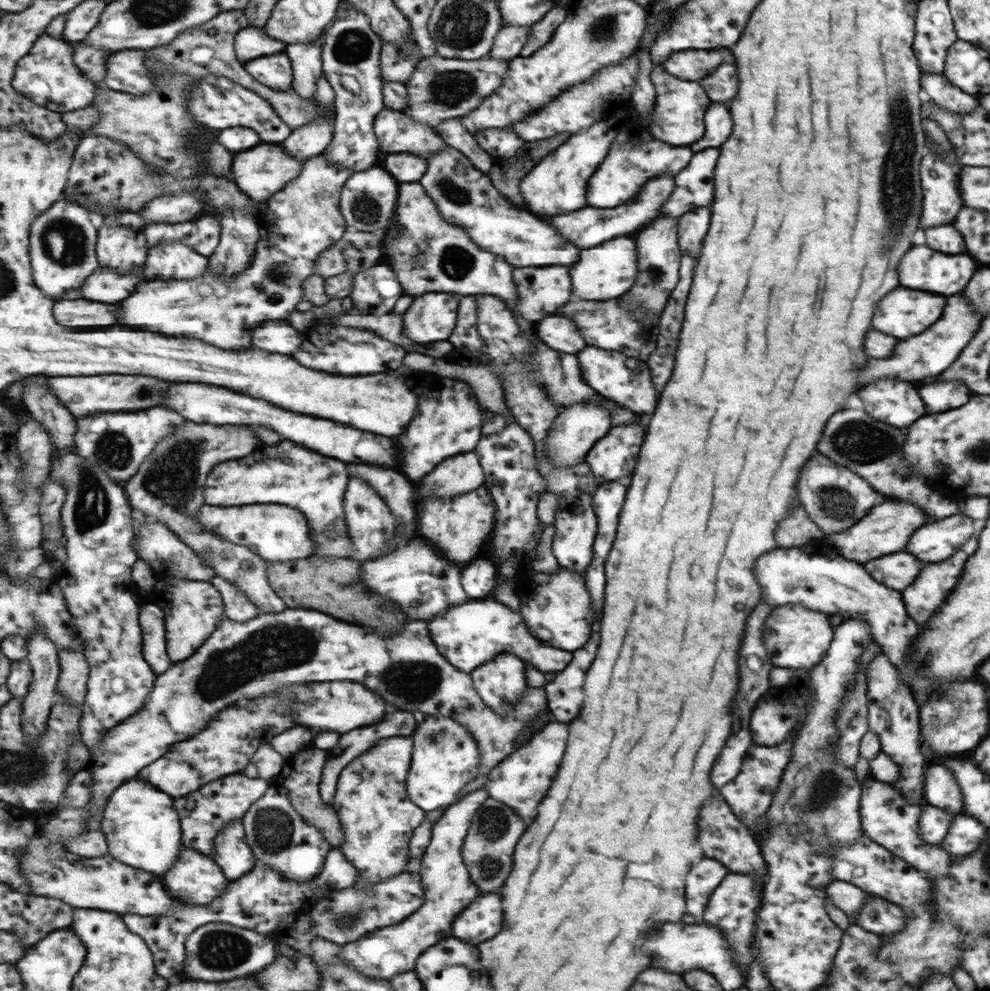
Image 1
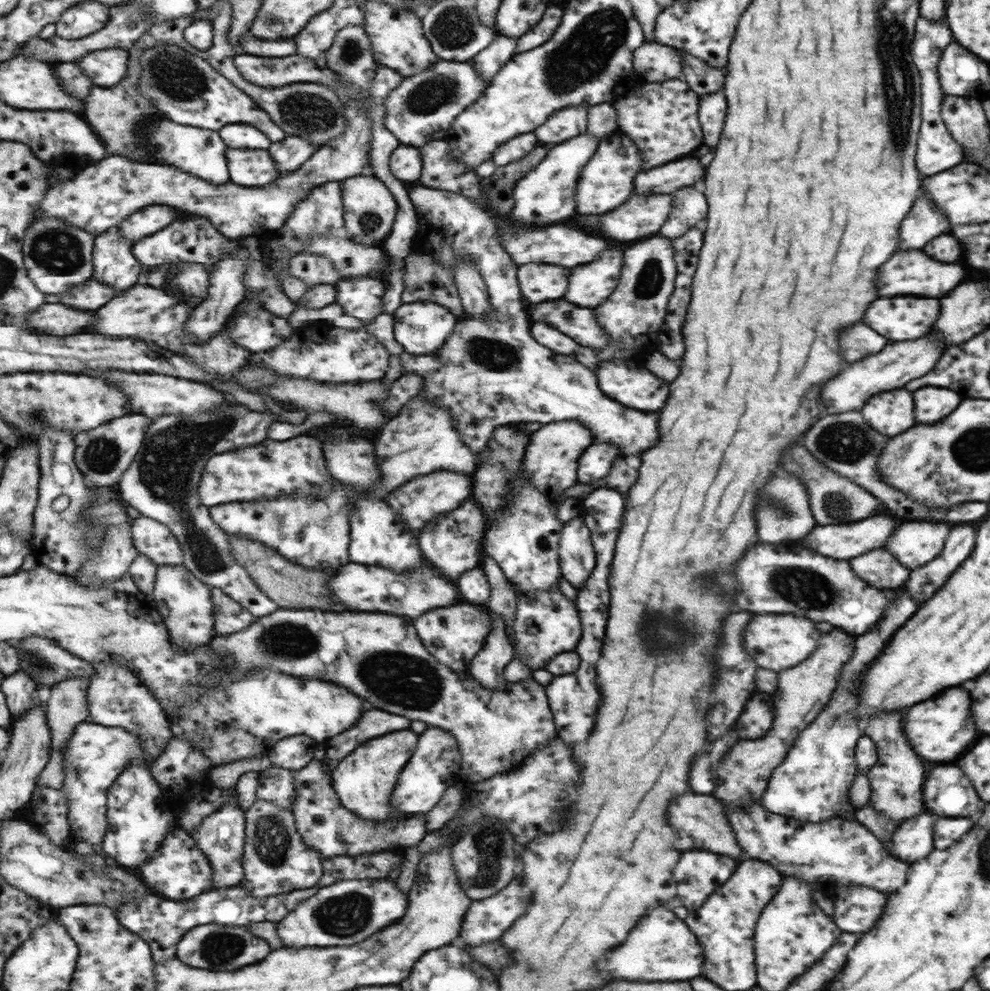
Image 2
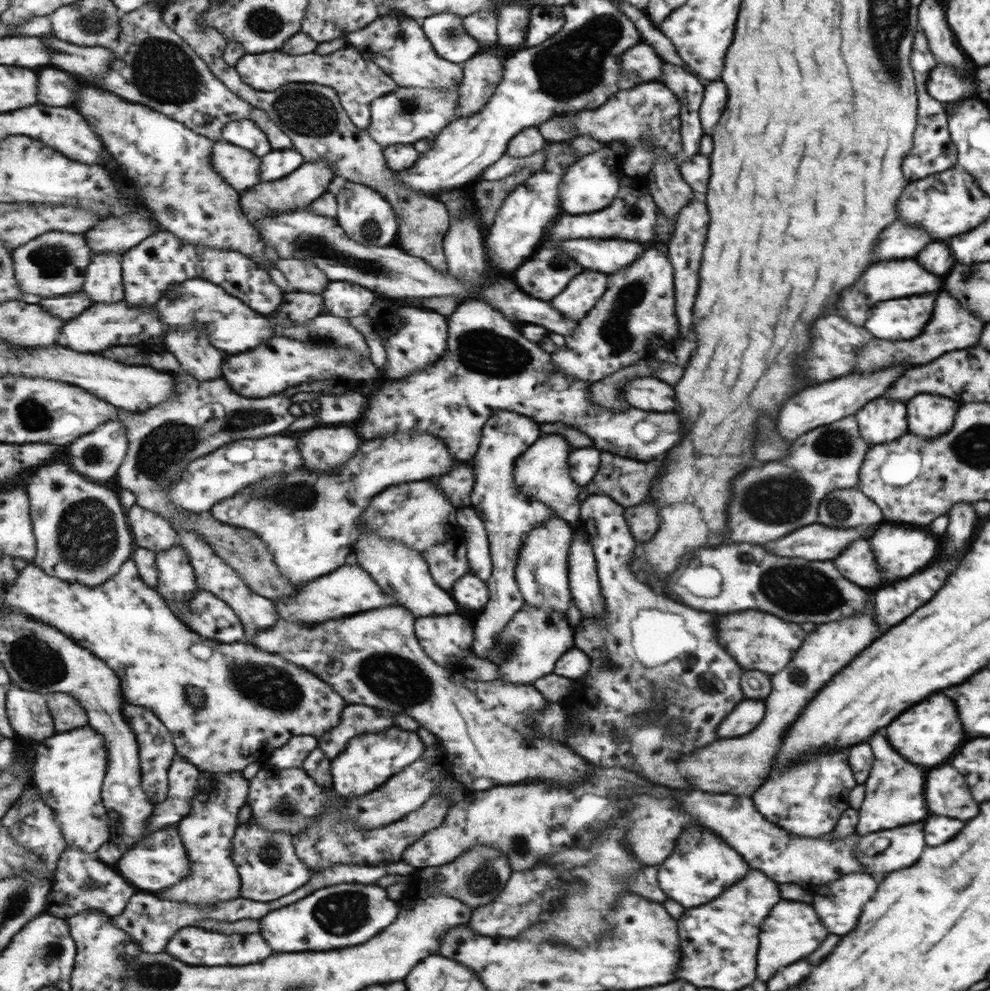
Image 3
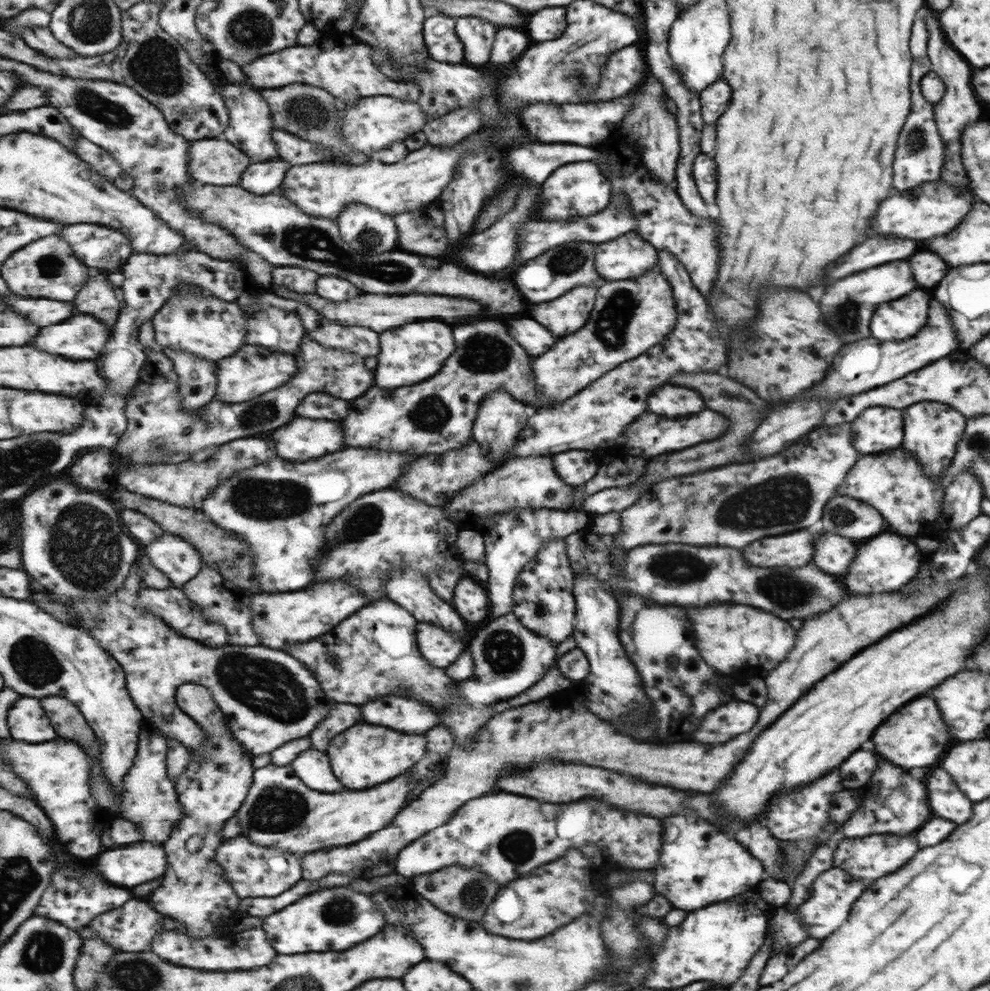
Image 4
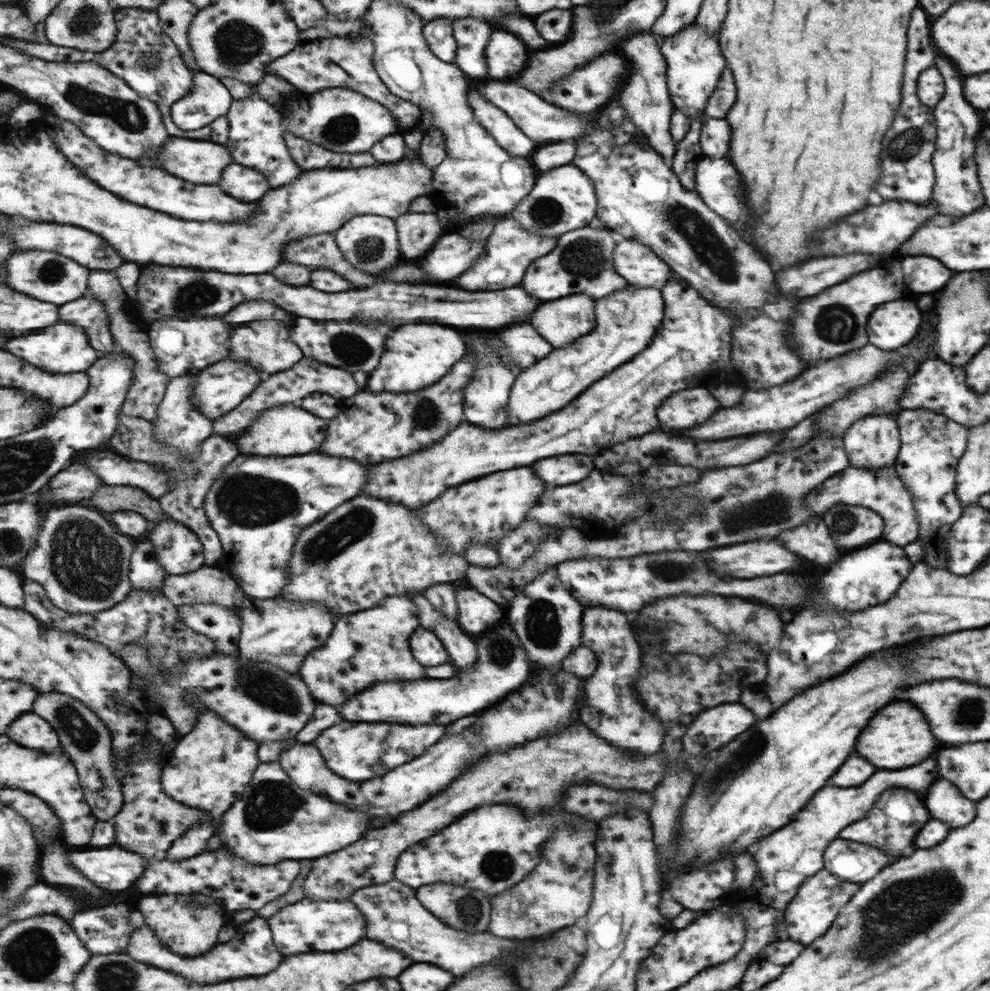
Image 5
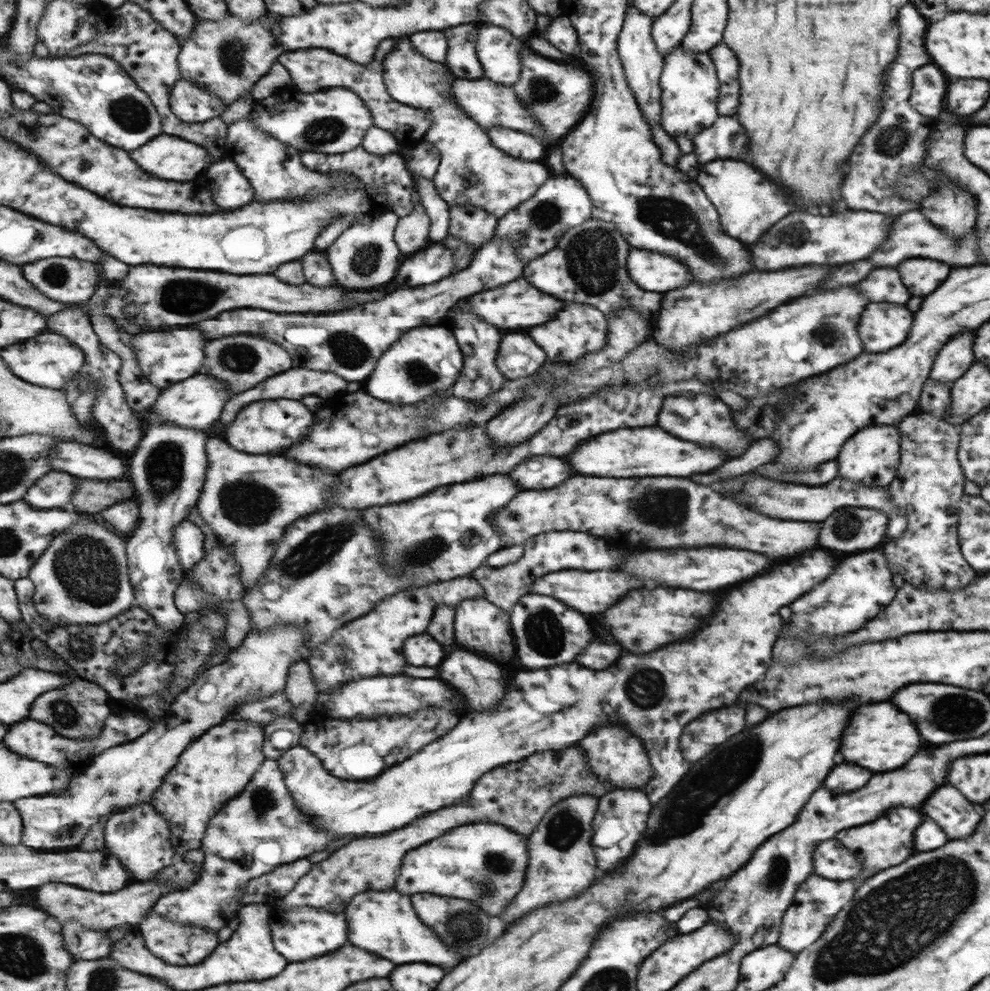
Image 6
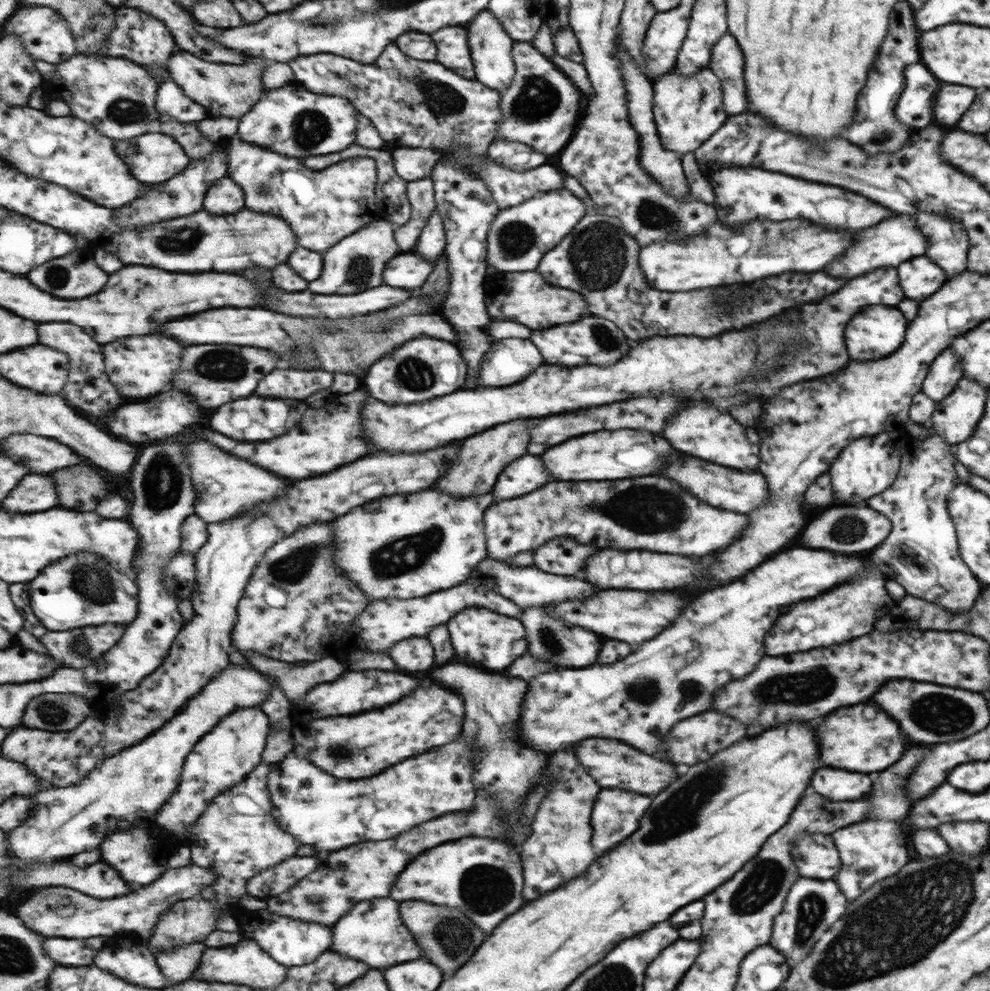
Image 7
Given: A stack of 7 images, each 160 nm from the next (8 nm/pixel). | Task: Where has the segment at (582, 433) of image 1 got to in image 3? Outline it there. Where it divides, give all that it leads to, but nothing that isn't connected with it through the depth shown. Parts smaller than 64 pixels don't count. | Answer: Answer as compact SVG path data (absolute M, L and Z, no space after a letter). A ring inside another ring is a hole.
M541 434L537 442L515 460L517 464L513 475L517 489L521 493L548 505L557 517L568 521L574 527L578 524L580 516L580 501L576 497L580 490L569 471L567 454L572 450L573 448L560 435Z

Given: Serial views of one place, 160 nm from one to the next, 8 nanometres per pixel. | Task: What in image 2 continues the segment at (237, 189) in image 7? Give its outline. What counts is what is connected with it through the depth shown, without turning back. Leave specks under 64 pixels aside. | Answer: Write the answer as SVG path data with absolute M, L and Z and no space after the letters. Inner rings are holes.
M288 136L284 141L272 144L269 152L273 152L273 160L280 172L299 170L317 152L312 140L303 136Z

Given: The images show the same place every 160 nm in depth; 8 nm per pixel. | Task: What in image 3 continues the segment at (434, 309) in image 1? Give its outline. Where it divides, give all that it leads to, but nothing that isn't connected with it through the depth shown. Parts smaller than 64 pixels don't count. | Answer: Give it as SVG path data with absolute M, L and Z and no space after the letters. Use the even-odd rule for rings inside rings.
M407 305L401 306L401 310L397 312L399 316L395 318L395 322L387 324L385 330L381 332L383 344L387 346L387 366L385 366L385 374L389 378L405 378L415 370L421 370L423 366L431 364L440 358L447 350L445 348L445 340L448 338L447 334L447 317L442 314L435 314L433 312L425 312L421 308L407 308Z

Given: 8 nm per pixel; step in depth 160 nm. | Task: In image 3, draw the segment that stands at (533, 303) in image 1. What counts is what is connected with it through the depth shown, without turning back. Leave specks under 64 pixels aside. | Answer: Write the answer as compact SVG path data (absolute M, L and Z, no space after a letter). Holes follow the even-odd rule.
M541 248L529 260L525 260L521 268L517 268L517 272L513 274L513 280L527 296L539 298L539 300L551 300L581 270L583 268L577 266L573 258L569 260L565 252Z

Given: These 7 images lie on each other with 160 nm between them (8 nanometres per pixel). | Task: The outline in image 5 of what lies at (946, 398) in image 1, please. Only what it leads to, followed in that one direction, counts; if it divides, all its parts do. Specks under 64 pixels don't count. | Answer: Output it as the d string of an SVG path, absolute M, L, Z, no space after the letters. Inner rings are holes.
M924 408L900 410L895 418L899 424L900 451L892 467L912 495L919 523L916 540L921 540L923 549L921 562L945 569L948 567L946 539L962 511L955 491L956 466L967 450L968 430L943 413Z

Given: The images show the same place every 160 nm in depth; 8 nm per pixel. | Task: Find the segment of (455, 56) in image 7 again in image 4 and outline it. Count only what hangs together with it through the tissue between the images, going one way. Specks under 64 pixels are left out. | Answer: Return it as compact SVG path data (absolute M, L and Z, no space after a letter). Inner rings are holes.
M457 17L455 19L456 35L464 45L463 64L481 68L487 64L489 53L496 33L496 25L477 17Z

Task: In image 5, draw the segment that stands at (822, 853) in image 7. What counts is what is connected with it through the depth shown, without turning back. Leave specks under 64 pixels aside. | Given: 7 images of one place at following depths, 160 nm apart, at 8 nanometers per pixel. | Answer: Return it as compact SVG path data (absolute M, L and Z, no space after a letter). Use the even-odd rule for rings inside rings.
M833 839L833 844L828 844L823 852L824 868L827 872L833 872L833 876L853 883L865 883L877 872L881 872L883 866L888 866L896 858L889 858L881 854L879 850L871 848L871 845L857 844L857 841Z

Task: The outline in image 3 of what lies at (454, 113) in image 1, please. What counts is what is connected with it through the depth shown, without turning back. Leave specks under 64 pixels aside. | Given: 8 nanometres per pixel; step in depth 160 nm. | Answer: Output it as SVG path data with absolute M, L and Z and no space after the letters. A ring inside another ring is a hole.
M458 86L454 90L400 87L400 90L375 100L372 104L372 121L367 128L371 138L384 147L394 144L414 145L421 139L433 139L454 120Z

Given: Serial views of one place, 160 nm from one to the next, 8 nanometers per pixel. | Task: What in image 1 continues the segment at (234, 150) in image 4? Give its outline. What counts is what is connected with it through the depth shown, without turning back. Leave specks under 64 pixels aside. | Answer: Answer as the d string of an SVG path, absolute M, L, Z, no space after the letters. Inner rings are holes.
M265 144L265 146L255 146L255 148L247 150L247 152L235 154L235 160L233 160L235 182L255 202L268 201L277 192L283 191L303 171L306 161L299 160L292 153L285 154L285 150L287 149L283 145L271 146L271 144Z

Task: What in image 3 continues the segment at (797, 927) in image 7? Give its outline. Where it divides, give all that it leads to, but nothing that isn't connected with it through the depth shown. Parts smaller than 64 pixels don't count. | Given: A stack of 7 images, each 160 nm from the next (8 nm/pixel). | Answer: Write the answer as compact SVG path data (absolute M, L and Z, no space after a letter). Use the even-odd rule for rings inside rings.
M849 873L841 875L833 882L828 882L822 885L814 885L809 888L811 894L812 908L816 910L818 916L820 916L821 922L825 920L825 928L829 928L829 934L847 934L853 930L857 918L859 918L859 912L861 912L861 906L873 898L875 895L875 888L878 883L869 873Z

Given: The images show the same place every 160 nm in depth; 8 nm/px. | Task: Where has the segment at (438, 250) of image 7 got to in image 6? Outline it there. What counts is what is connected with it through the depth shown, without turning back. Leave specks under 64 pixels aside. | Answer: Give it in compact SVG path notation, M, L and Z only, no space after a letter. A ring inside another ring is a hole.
M412 172L416 182L417 190L421 195L421 206L425 209L429 218L428 242L440 243L448 234L450 216L449 205L437 194L437 189L432 180L421 178Z

